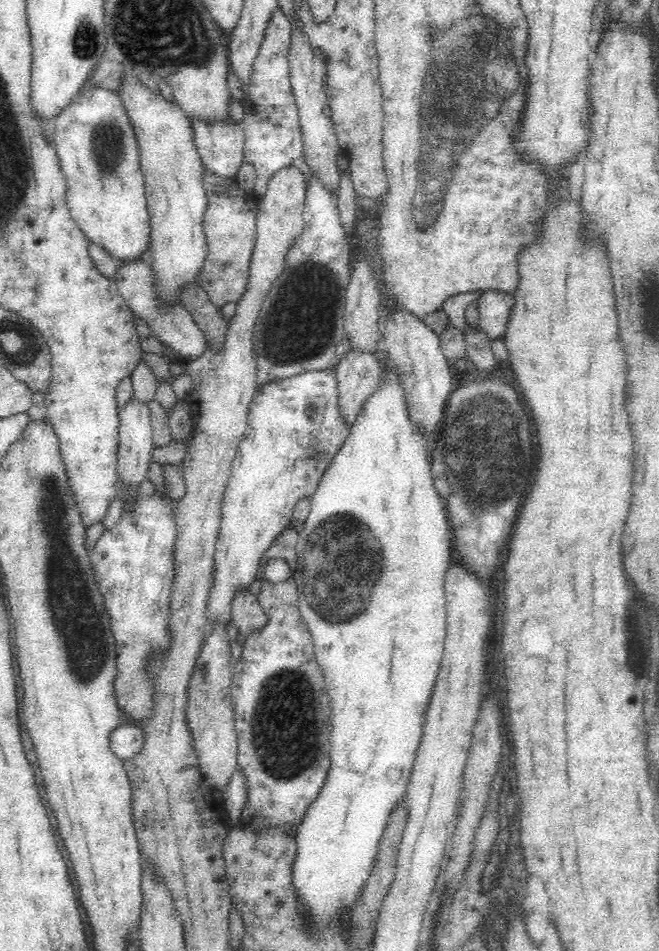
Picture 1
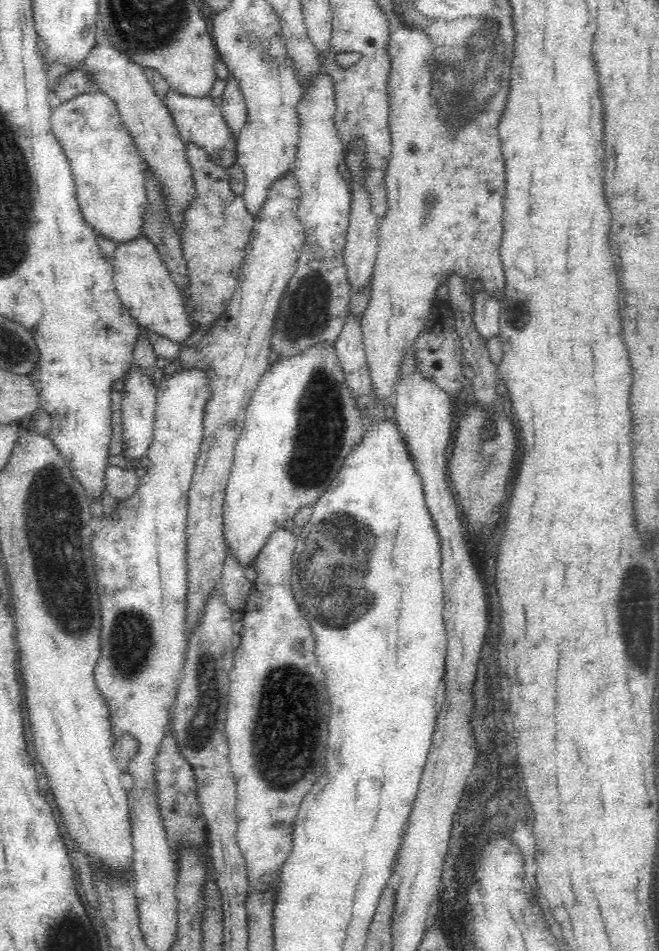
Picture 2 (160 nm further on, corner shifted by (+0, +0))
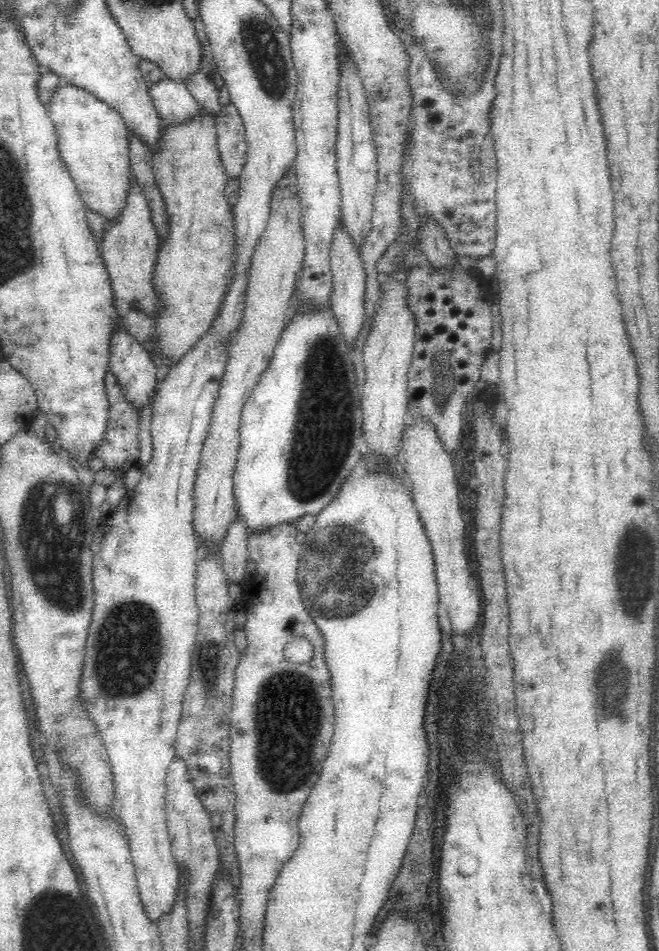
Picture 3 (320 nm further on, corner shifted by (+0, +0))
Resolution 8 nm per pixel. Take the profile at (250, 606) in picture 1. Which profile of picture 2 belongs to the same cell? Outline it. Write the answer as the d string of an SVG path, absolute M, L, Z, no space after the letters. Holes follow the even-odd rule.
M229 553L224 560L221 584L224 590L224 602L230 611L246 613L253 584L246 579L244 568L235 562Z

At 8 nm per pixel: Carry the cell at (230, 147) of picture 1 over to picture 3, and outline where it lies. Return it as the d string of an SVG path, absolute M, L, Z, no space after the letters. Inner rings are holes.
M164 78L150 86L150 96L165 125L180 126L207 116L205 108L182 82Z

